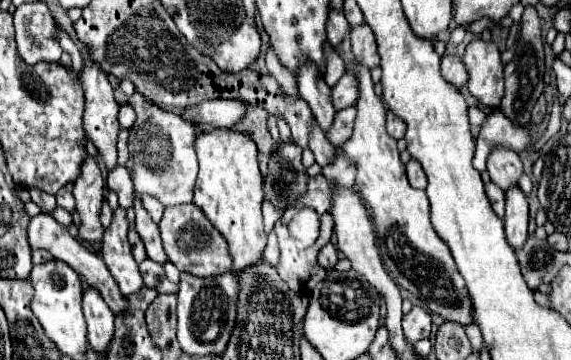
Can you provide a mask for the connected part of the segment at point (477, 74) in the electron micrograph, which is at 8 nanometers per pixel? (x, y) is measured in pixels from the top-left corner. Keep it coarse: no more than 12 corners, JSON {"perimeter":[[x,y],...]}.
{"perimeter":[[475,39],[463,63],[471,95],[491,109],[503,97],[497,45]]}

